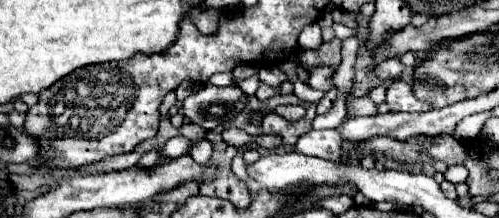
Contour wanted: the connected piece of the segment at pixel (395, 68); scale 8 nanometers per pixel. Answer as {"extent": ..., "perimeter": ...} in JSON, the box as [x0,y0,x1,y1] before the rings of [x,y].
{"extent":[370,58,404,80],"perimeter":[[[388,58],[388,60],[382,60],[378,64],[374,64],[370,68],[370,72],[374,72],[380,80],[392,80],[392,78],[398,78],[404,70],[404,64],[398,60],[398,58]]]}

